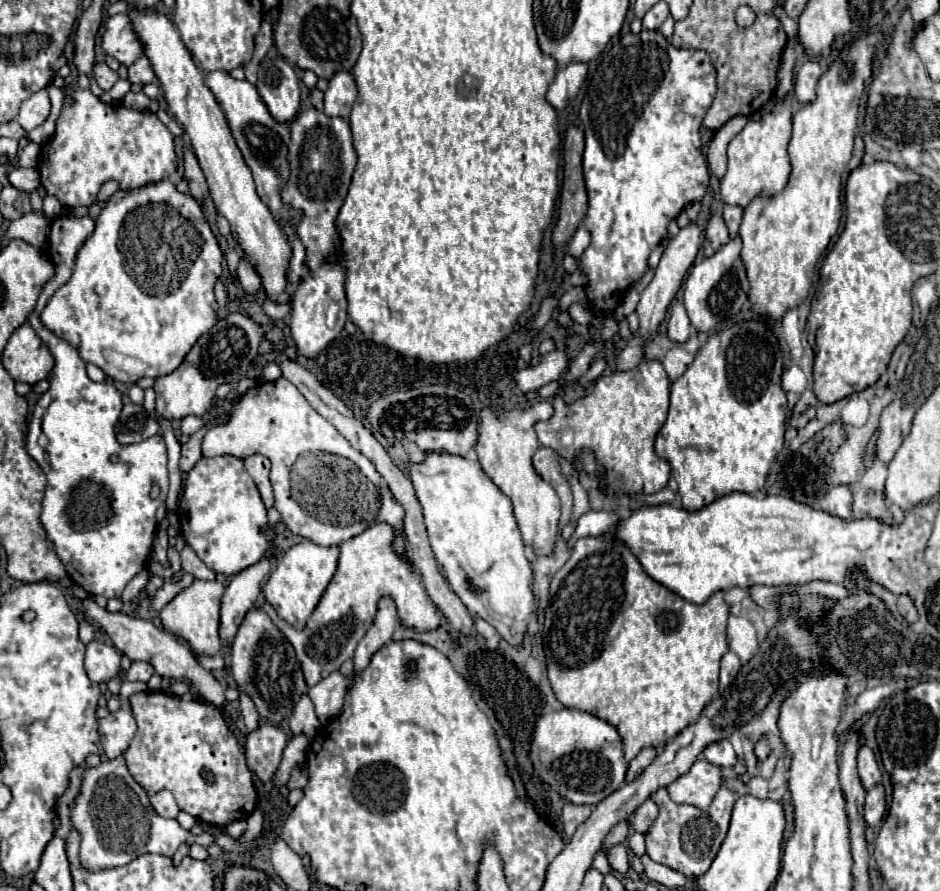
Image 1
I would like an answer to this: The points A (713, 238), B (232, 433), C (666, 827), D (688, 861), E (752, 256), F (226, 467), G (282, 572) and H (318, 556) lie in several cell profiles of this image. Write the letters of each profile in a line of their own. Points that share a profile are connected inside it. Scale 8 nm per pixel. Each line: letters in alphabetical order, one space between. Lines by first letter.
A
B
C D
E
F
G H

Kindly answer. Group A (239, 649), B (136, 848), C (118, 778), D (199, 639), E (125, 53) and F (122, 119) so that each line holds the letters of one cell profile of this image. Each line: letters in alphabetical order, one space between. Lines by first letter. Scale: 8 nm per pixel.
A
B C
D
E
F

